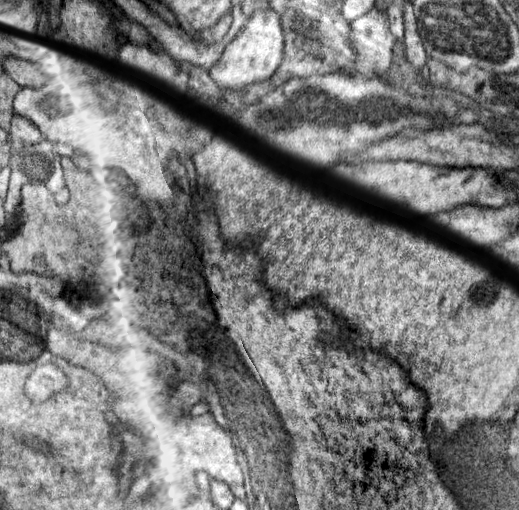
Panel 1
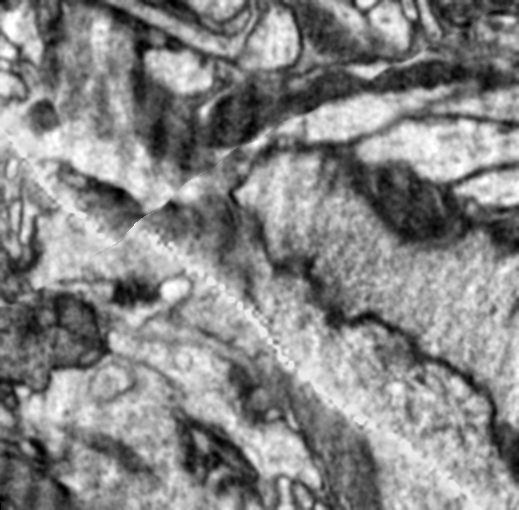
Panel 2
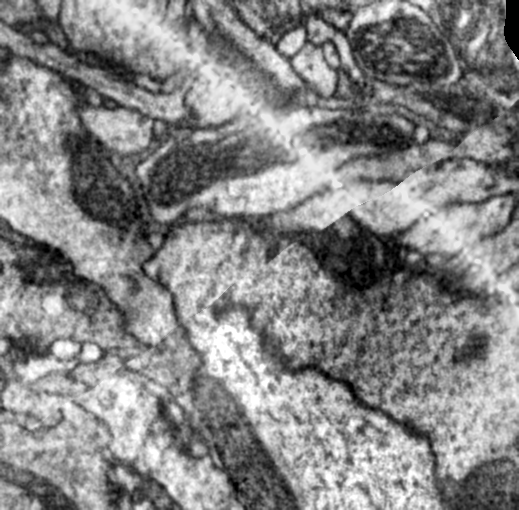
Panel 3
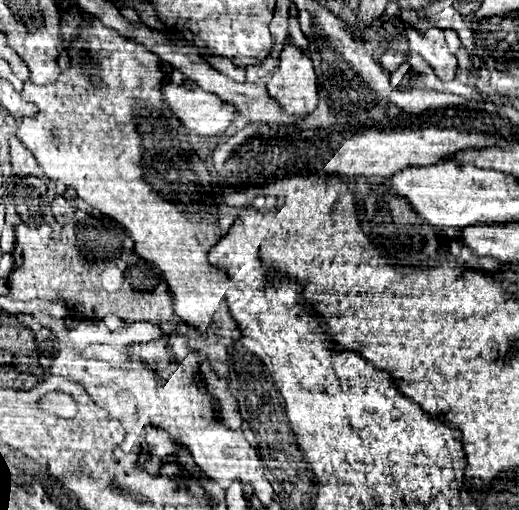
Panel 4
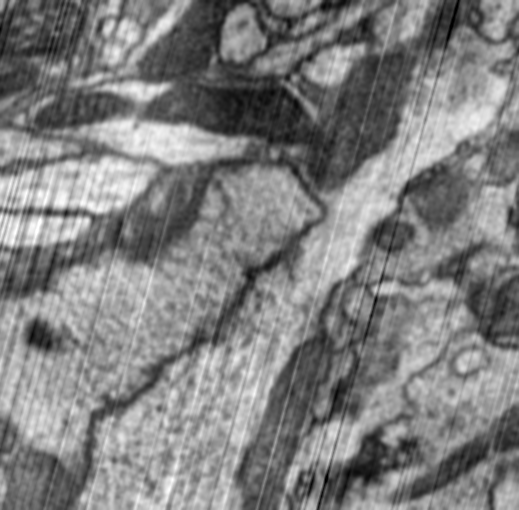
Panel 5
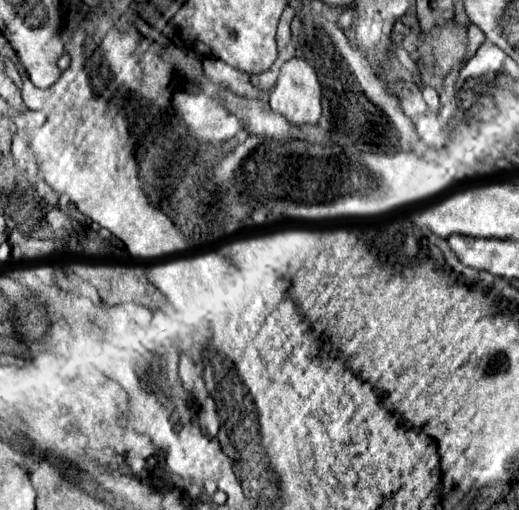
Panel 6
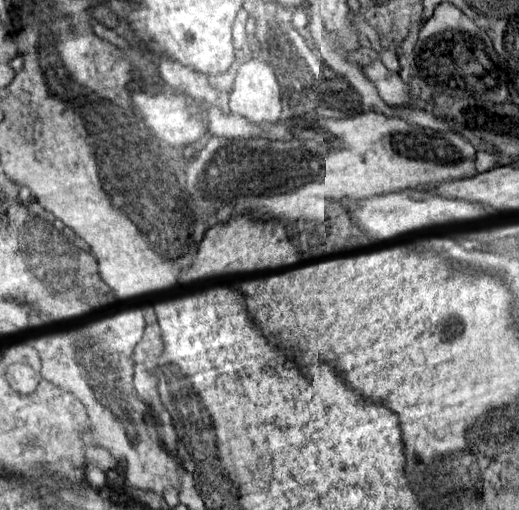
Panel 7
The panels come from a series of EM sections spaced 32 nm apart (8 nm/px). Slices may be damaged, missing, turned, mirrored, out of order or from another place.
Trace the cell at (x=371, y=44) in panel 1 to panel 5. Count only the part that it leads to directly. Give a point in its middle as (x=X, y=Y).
(x=127, y=34)

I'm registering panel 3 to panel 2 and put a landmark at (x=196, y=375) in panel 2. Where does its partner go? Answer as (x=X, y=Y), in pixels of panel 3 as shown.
(x=120, y=412)

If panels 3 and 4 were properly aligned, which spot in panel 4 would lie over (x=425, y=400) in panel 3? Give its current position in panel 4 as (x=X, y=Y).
(x=461, y=399)

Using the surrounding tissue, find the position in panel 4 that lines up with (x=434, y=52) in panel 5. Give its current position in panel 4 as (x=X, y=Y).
(x=101, y=95)

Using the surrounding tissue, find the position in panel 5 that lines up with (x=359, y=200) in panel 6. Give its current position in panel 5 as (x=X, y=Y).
(x=177, y=123)

